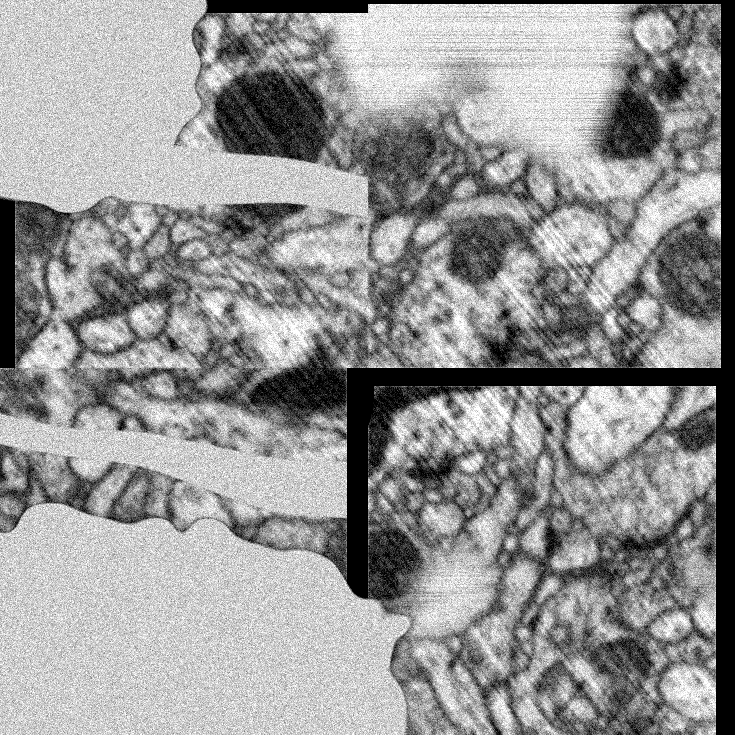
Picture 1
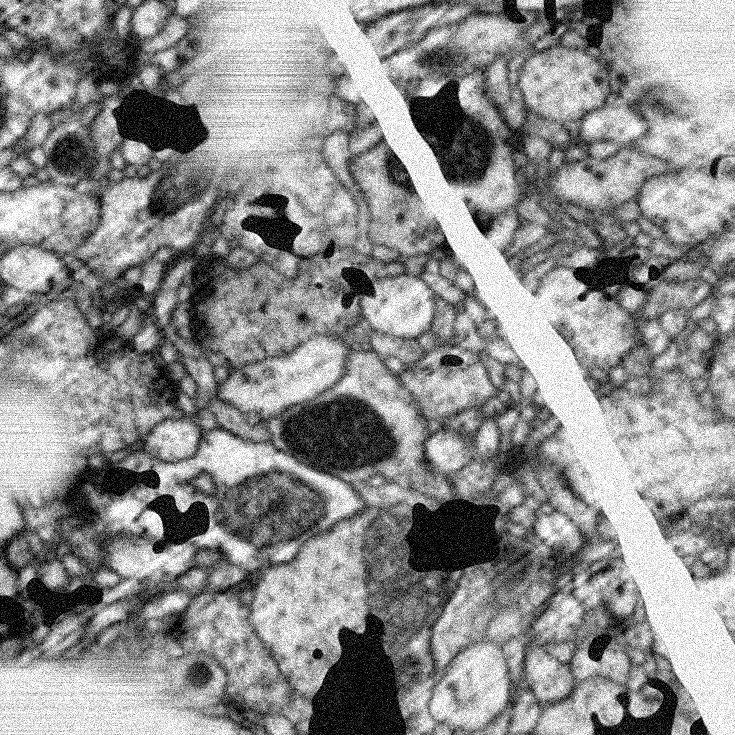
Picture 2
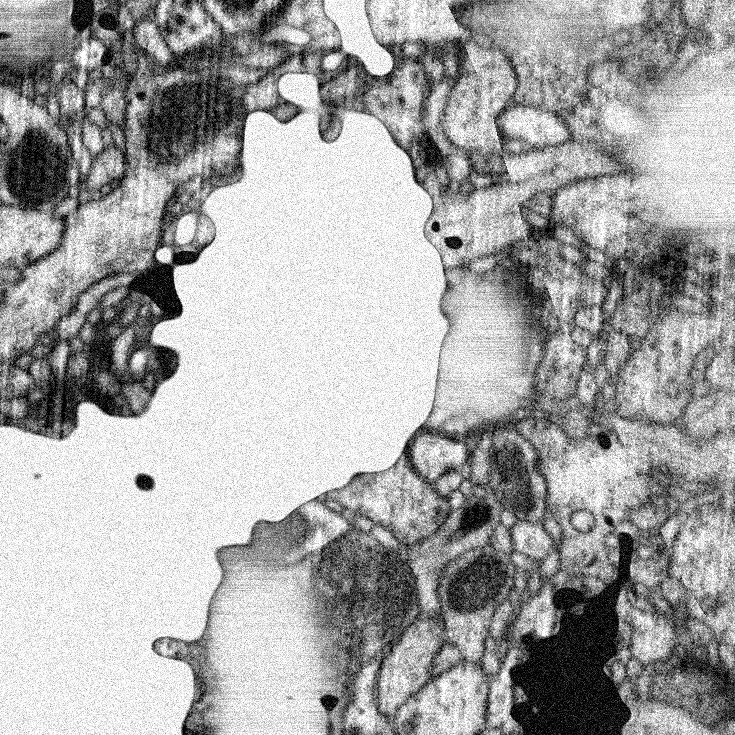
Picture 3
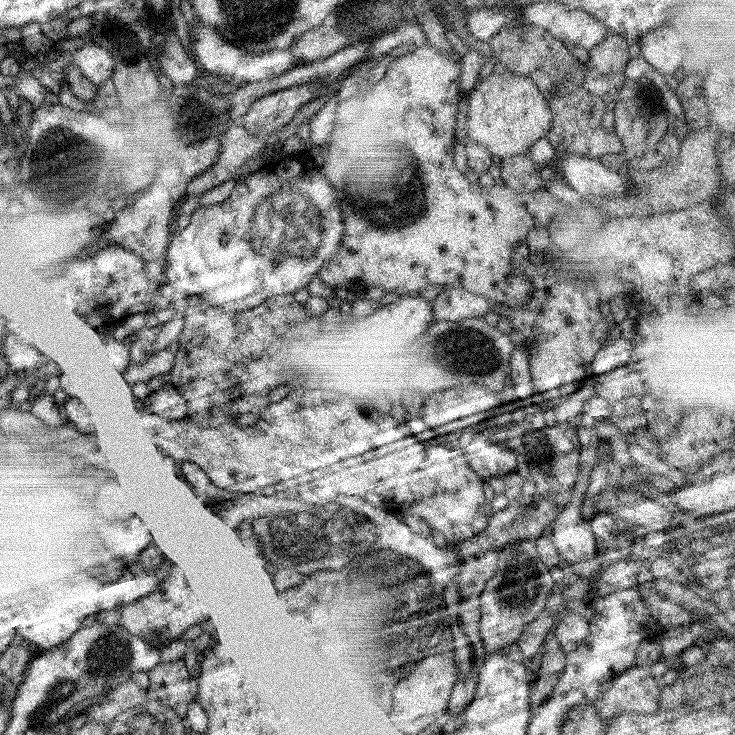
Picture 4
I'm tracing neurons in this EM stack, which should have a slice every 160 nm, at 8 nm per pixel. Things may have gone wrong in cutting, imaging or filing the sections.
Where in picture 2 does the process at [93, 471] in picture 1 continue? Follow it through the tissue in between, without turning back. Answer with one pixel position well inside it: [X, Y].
[174, 439]

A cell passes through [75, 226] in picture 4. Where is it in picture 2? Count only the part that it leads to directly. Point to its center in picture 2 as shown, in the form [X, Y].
[52, 217]

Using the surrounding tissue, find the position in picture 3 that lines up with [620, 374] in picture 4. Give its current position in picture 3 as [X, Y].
[603, 325]

